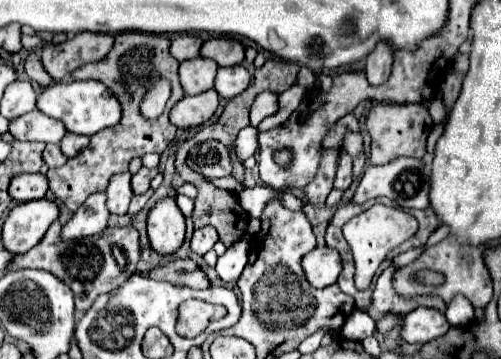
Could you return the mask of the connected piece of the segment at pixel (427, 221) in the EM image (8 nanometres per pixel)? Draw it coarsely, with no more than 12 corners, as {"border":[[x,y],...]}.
{"border":[[432,209],[410,211],[420,227],[394,253],[422,247],[440,221]]}

